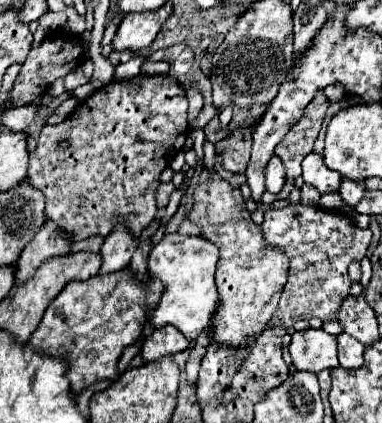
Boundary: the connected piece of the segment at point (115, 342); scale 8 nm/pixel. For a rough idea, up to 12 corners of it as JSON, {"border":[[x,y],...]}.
{"border":[[126,268],[70,282],[30,346],[72,392],[118,376],[164,290]]}

